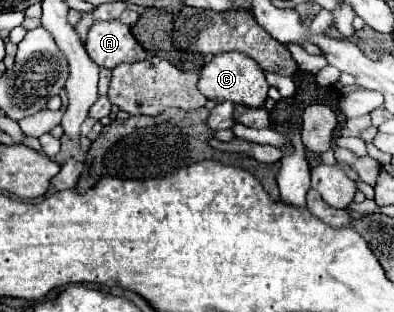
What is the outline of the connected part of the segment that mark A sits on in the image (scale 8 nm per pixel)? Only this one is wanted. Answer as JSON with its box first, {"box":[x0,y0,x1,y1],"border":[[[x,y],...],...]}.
{"box":[86,21,146,69],"border":[[[96,21],[86,39],[86,51],[98,67],[114,69],[122,63],[146,59],[146,51],[122,21]]]}

